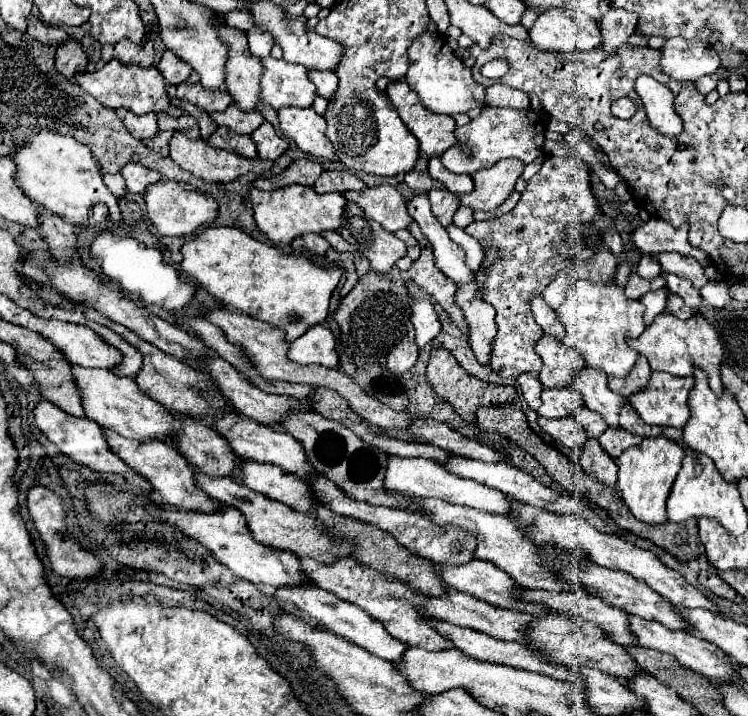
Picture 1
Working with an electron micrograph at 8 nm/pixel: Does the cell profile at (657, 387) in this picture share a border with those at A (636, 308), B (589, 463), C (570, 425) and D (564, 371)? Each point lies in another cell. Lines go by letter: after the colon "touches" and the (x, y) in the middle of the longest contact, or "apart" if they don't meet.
A: apart
B: apart
C: apart
D: apart

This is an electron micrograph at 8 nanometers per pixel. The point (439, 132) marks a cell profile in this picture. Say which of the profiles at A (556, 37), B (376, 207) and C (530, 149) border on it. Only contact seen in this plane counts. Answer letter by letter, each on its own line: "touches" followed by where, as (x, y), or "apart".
A: apart
B: apart
C: touches (450, 146)

